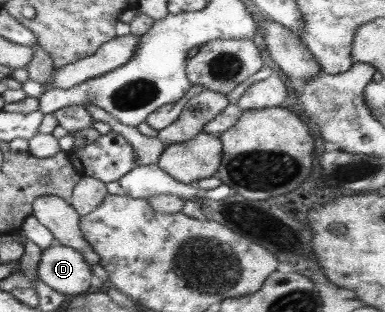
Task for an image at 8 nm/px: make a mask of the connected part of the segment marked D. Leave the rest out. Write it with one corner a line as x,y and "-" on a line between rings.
54,245
42,250
40,258
39,280
53,290
68,296
92,290
91,265
74,248

